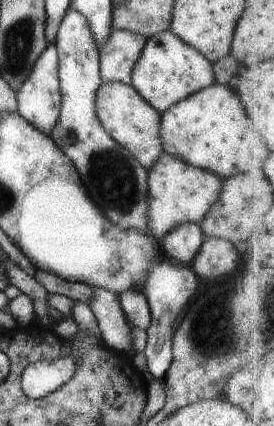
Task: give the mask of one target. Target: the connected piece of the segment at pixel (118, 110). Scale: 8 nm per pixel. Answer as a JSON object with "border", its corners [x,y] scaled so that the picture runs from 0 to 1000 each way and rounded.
{"border":[[[434,190],[369,195],[369,204],[354,209],[347,251],[347,265],[383,312],[398,312],[434,340],[460,345],[529,397],[544,399],[544,392],[558,392],[558,383],[599,357],[588,340],[588,298],[580,298],[591,265],[536,242],[482,200]]]}

